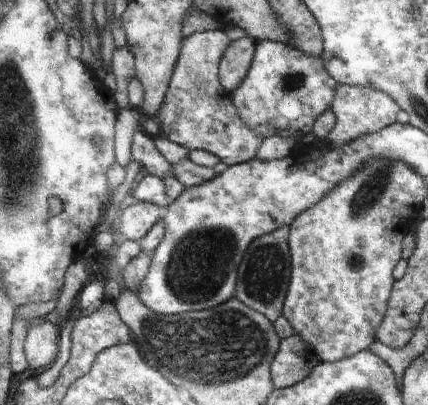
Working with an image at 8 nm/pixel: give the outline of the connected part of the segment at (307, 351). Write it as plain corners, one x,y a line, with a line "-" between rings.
299,335
280,342
280,351
272,362
272,379
277,389
285,389
308,378
320,364
316,351

